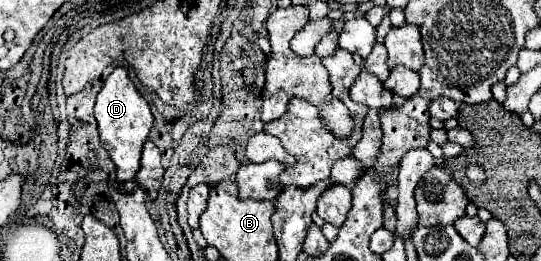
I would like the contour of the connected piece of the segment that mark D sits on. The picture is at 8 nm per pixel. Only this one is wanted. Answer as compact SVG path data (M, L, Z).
M116 67L104 81L104 87L100 89L96 97L96 107L94 107L94 117L98 121L98 131L100 131L100 141L102 147L110 153L110 159L116 165L116 175L120 181L130 181L140 169L140 155L142 155L142 145L148 139L150 127L152 127L152 113L146 103L146 99L138 93L134 83L128 77L128 71L124 67Z

